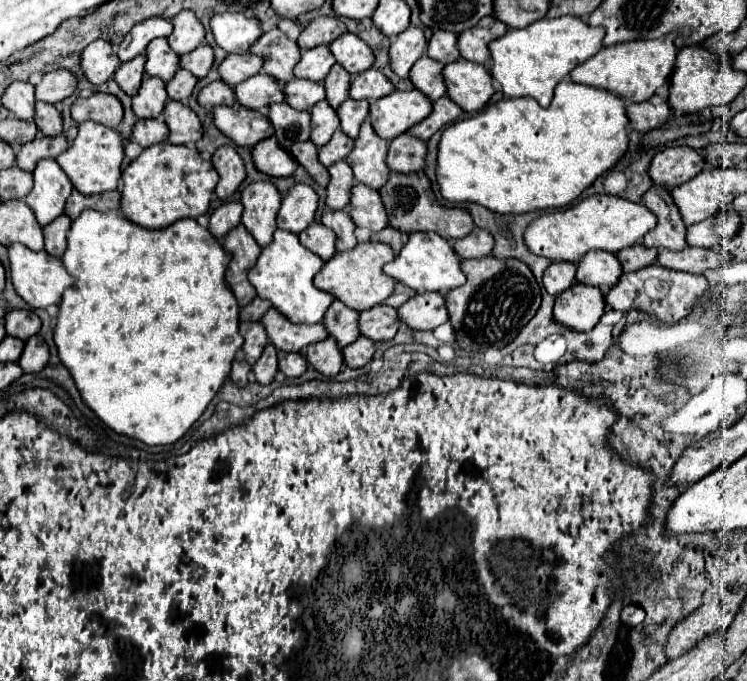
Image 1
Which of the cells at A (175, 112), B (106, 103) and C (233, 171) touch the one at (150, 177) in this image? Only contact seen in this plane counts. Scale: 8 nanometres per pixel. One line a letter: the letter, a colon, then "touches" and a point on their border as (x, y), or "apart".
A: touches (175, 144)
B: apart
C: touches (218, 176)

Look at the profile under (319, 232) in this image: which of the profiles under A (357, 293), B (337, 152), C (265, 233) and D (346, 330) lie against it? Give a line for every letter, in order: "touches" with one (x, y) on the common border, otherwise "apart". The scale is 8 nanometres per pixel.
A: touches (330, 258)
B: apart
C: apart
D: apart

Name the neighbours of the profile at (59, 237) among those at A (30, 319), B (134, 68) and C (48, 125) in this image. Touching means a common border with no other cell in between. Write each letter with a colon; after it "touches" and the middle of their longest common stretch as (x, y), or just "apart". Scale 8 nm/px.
A: apart
B: apart
C: apart

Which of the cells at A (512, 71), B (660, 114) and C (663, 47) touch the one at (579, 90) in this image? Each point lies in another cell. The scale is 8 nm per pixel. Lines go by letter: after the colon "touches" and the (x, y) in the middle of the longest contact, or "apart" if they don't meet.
A: touches (536, 99)
B: touches (627, 114)
C: touches (599, 87)

